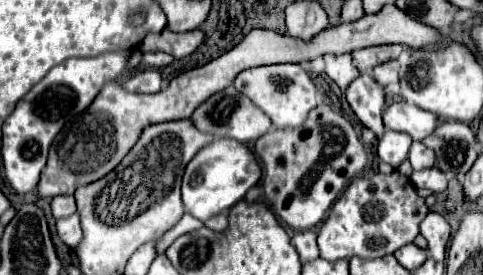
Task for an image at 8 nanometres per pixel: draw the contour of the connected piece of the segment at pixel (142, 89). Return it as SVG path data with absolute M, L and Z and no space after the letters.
M147 69L147 71L137 73L131 79L127 79L123 83L123 87L133 93L157 93L161 89L161 75L155 69Z

